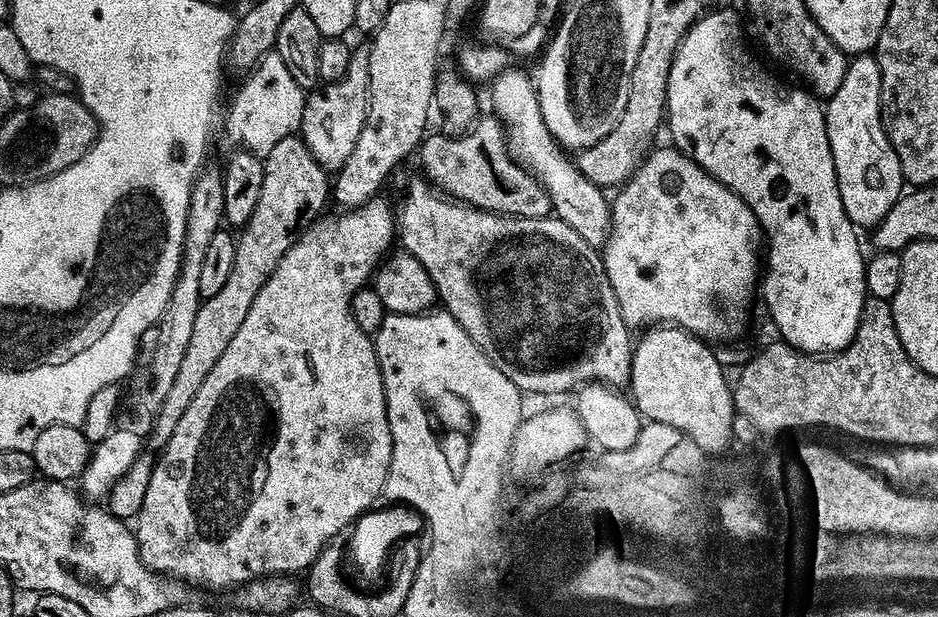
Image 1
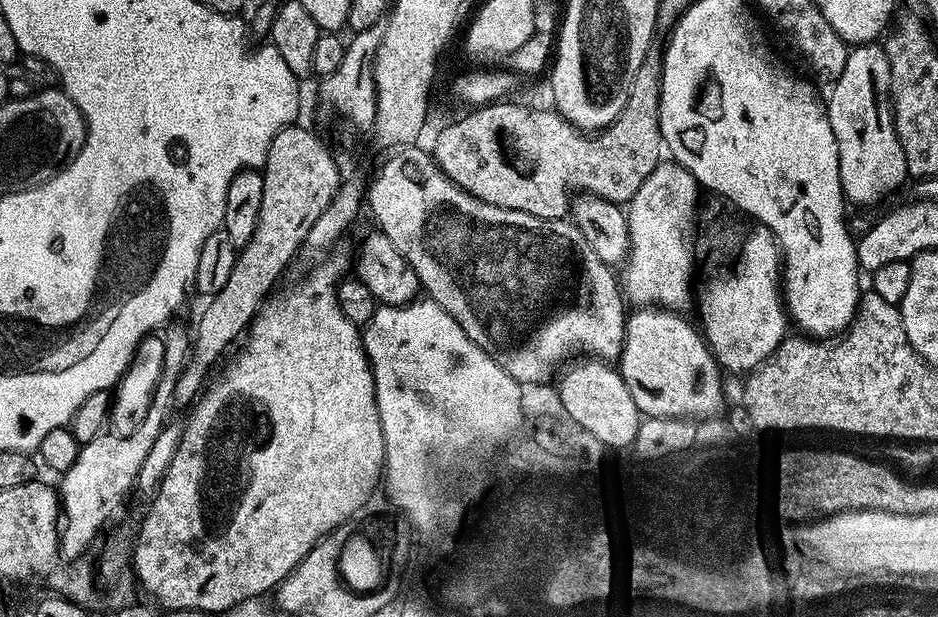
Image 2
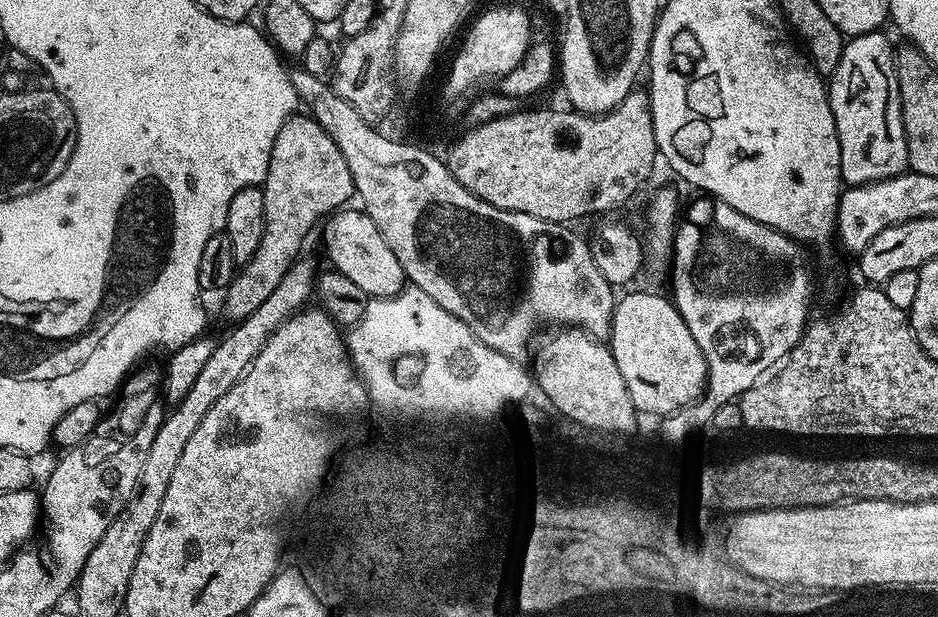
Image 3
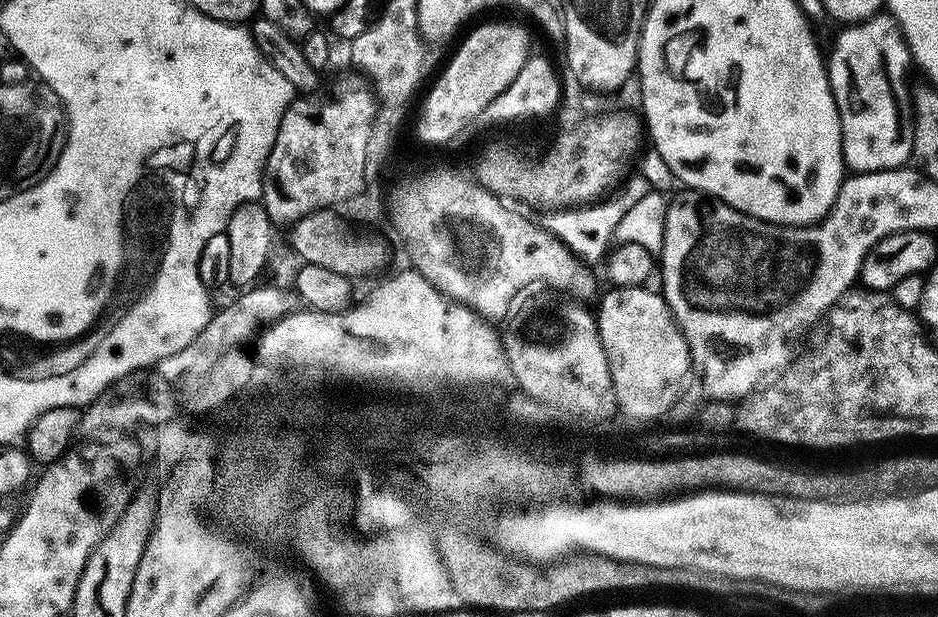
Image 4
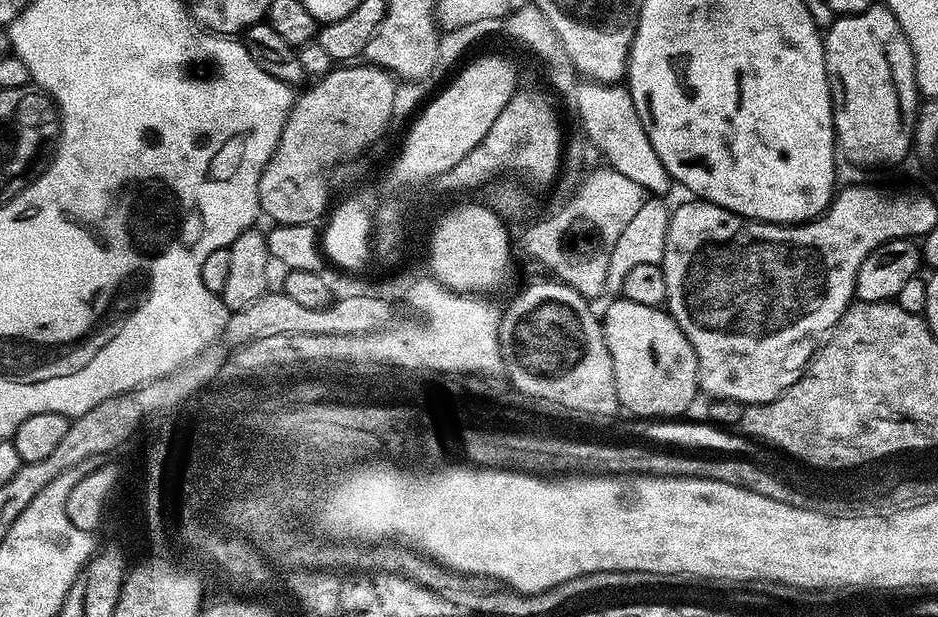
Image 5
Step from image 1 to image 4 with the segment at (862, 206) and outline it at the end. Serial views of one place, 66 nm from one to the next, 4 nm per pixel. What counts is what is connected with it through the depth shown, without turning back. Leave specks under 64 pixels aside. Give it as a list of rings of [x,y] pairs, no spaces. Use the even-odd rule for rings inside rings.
[[[877,14],[859,24],[841,27],[832,44],[832,57],[827,57],[828,81],[840,107],[840,125],[844,143],[844,163],[853,173],[881,172],[903,168],[913,159],[912,109],[908,88],[910,53],[900,25],[888,14]]]

